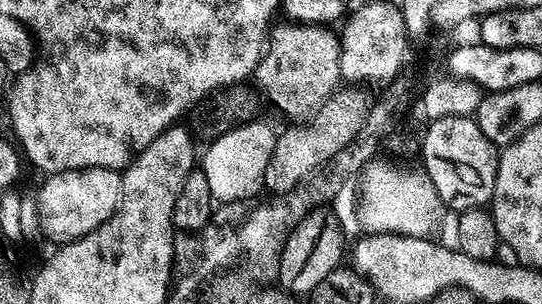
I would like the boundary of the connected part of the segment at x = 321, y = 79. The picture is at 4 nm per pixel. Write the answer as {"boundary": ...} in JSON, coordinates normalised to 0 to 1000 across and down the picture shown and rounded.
{"boundary":[[[522,66],[522,76],[502,82],[496,99],[498,122],[489,141],[485,194],[478,201],[467,257],[478,266],[476,293],[515,355],[522,375],[531,375],[537,395],[565,395],[590,362],[598,329],[609,322],[620,296],[627,293],[625,250],[625,112],[603,112],[603,86],[574,86],[566,72]]]}

